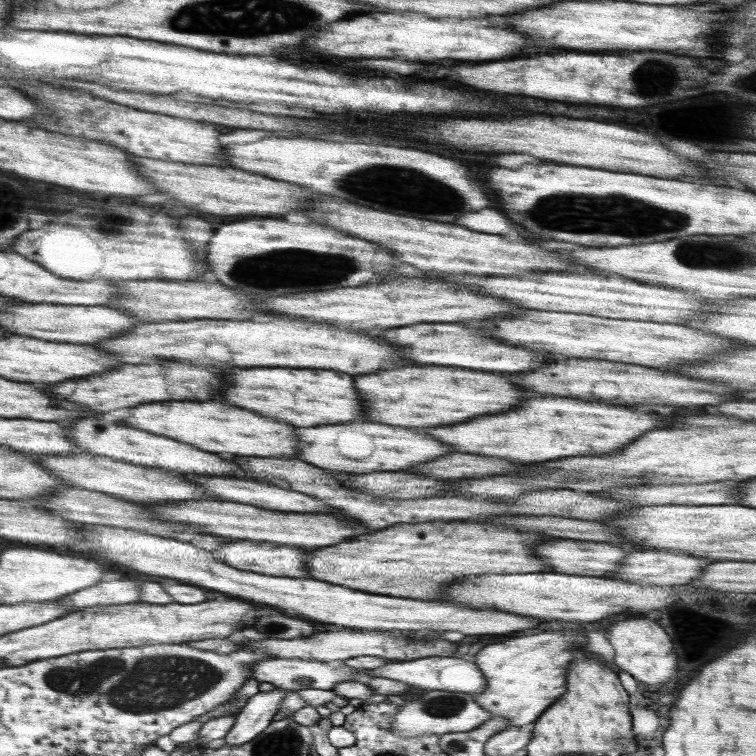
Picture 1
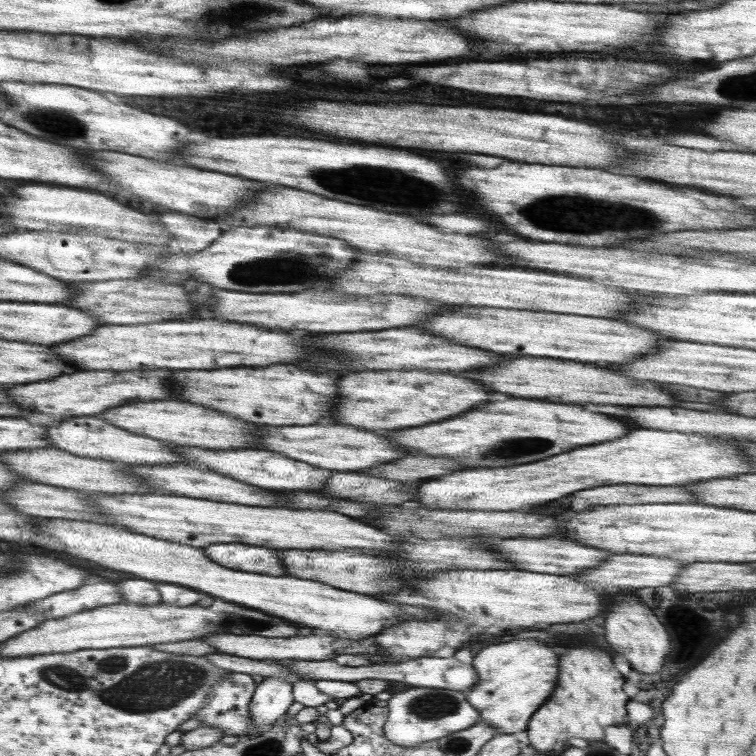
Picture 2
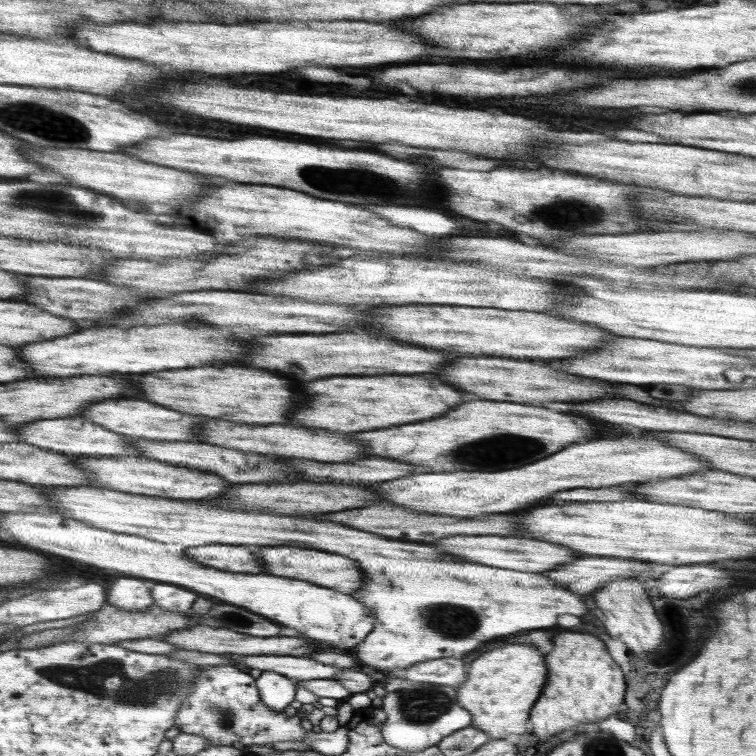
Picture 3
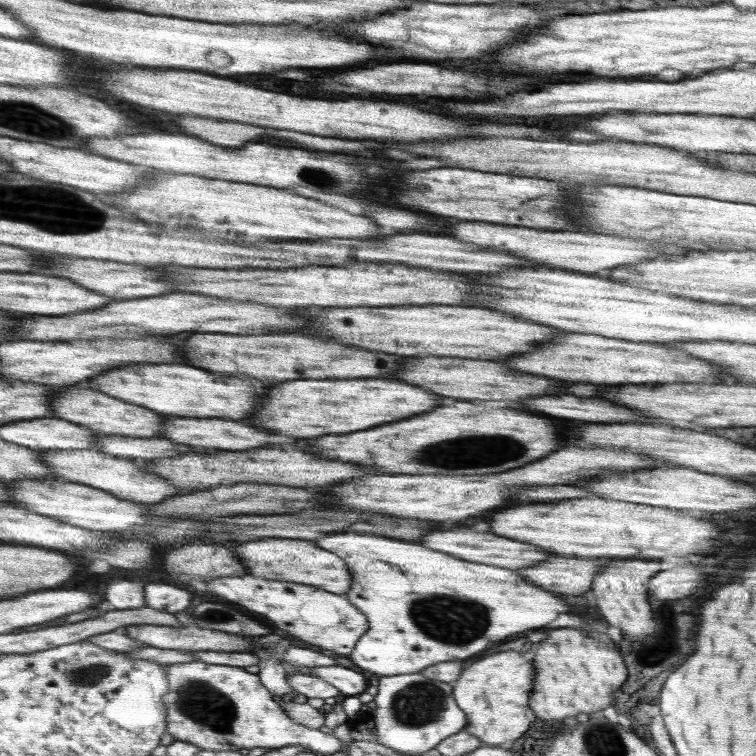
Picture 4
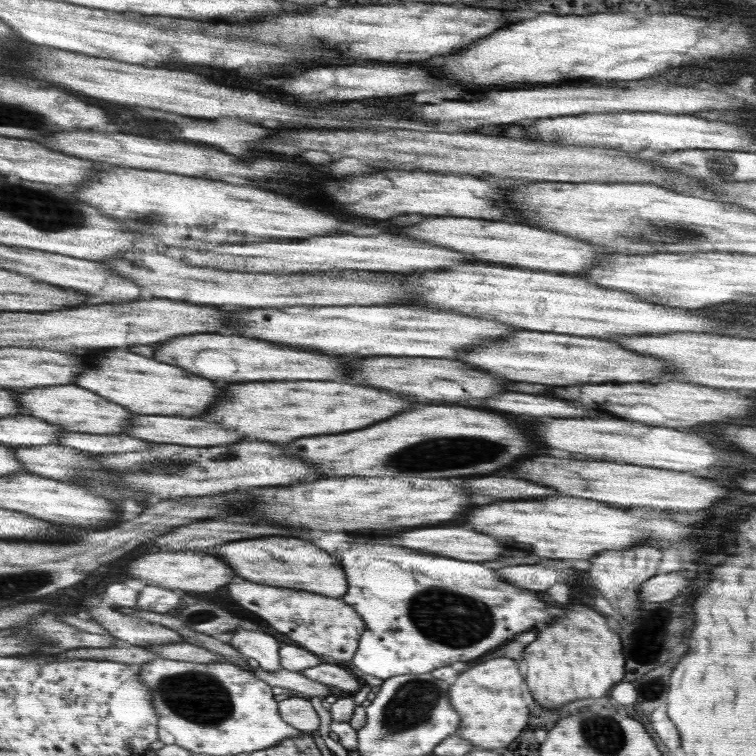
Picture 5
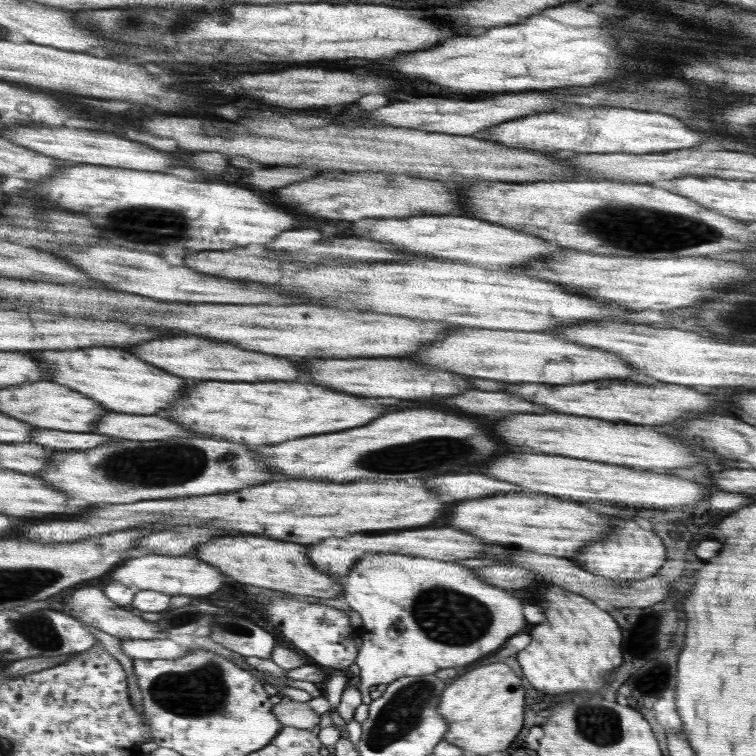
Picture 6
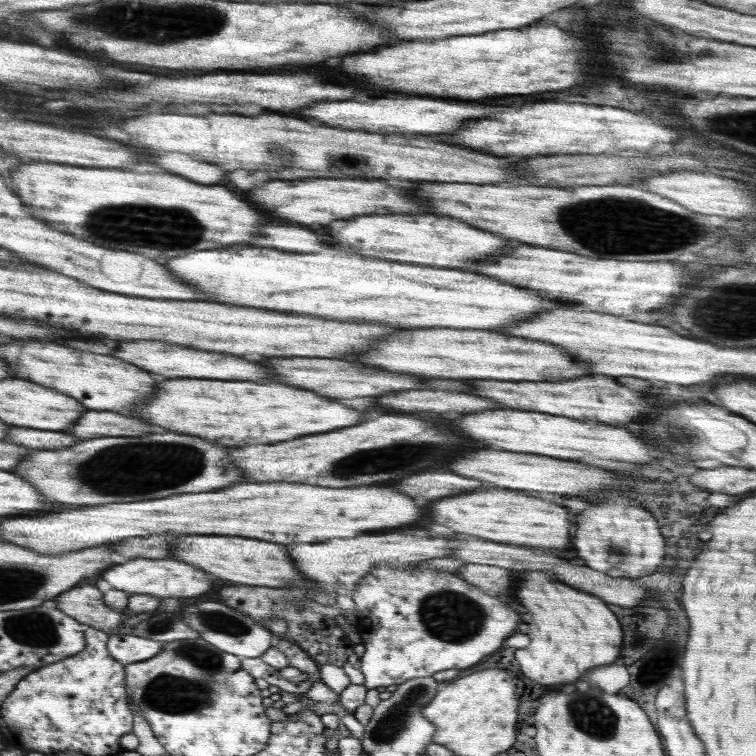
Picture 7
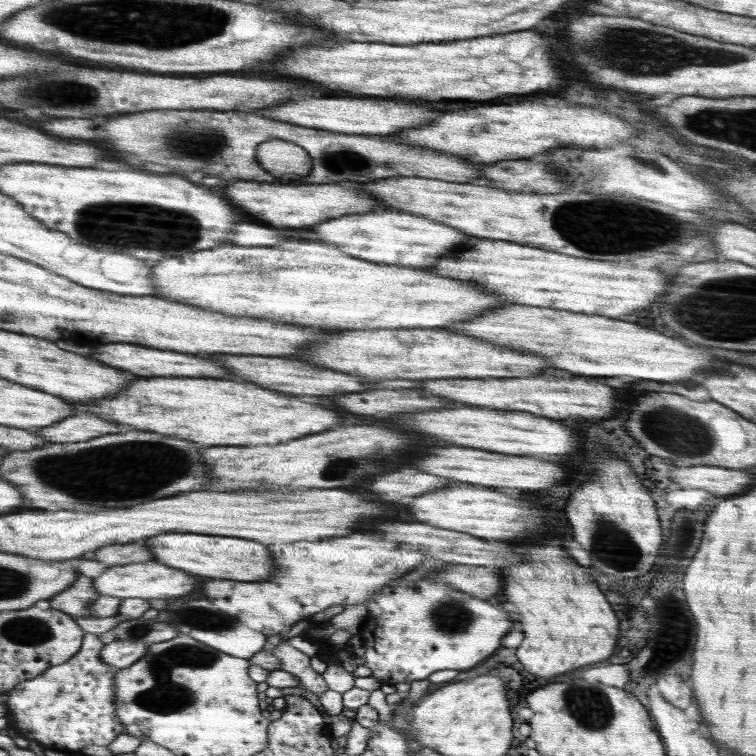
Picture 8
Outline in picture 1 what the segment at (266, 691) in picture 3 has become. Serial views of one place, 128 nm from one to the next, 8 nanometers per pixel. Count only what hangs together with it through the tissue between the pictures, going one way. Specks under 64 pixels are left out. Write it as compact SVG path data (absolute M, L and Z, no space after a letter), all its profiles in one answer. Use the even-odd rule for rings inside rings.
M275 687L269 692L258 692L251 696L246 704L238 710L235 714L235 723L232 728L225 734L223 746L242 746L246 742L250 742L253 738L256 738L270 723L273 721L273 716L278 712L278 707L280 707L280 701L284 699L286 695L286 690Z

